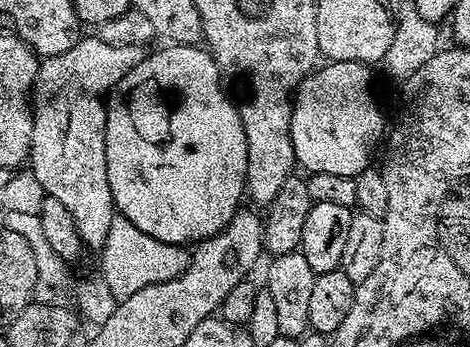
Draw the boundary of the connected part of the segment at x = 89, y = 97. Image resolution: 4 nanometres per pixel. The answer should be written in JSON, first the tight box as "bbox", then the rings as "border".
{"bbox":[28,34,143,249],"border":[[[90,34],[90,36],[83,35],[76,42],[76,46],[72,46],[72,50],[64,50],[64,54],[60,54],[59,56],[47,56],[38,66],[38,78],[35,80],[32,89],[32,111],[34,114],[34,121],[32,122],[32,142],[30,143],[28,168],[29,171],[36,174],[36,182],[40,182],[43,193],[58,199],[62,205],[67,207],[68,214],[72,214],[72,220],[76,222],[76,228],[80,230],[82,243],[87,249],[101,249],[103,242],[108,238],[108,226],[112,224],[116,215],[112,190],[108,186],[108,162],[106,161],[106,100],[104,97],[113,92],[115,86],[142,61],[143,55],[143,45],[112,46],[112,42],[104,42],[96,34]]]}

